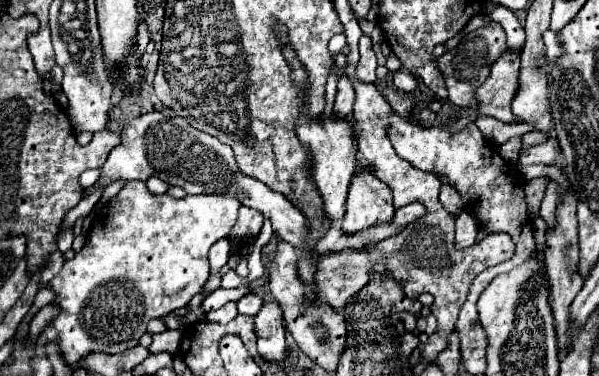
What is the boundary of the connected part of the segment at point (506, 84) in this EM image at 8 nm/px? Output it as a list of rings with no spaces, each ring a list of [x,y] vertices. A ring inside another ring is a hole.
[[[520,51],[502,53],[500,59],[492,65],[492,73],[488,81],[480,85],[476,91],[476,99],[480,105],[476,109],[470,109],[460,119],[448,123],[446,127],[450,131],[458,131],[468,123],[476,121],[478,113],[492,115],[502,123],[518,123],[518,117],[514,117],[510,107],[518,91],[518,79],[520,79],[518,75],[520,75]]]

